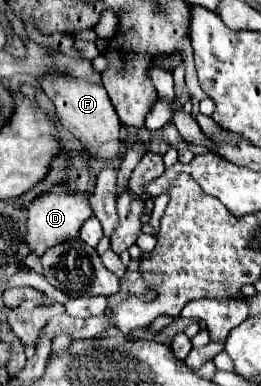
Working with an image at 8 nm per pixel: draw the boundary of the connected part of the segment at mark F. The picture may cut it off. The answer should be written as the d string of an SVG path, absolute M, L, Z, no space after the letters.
M50 73L40 77L42 91L54 101L60 125L64 125L74 137L82 141L86 151L98 159L112 159L120 151L120 121L102 85L90 83L88 79L78 79L68 73Z

